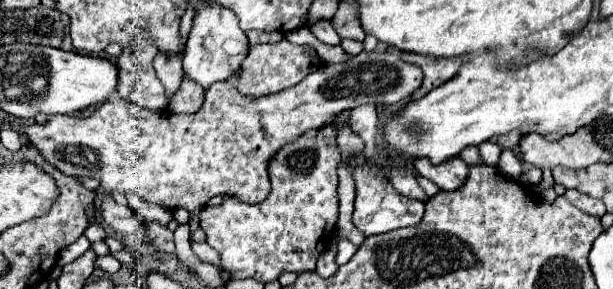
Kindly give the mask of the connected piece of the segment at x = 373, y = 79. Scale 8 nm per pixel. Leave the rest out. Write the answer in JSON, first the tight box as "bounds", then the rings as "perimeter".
{"bounds":[24,52,422,210],"perimeter":[[[362,52],[342,64],[326,64],[314,70],[294,88],[264,100],[248,100],[236,92],[232,82],[220,82],[206,90],[206,102],[196,114],[176,116],[168,110],[152,112],[136,104],[114,98],[102,104],[88,120],[76,120],[68,114],[48,116],[44,124],[30,124],[24,128],[28,144],[42,152],[44,160],[66,176],[98,178],[108,192],[134,192],[150,204],[166,206],[170,210],[188,208],[200,210],[217,195],[240,196],[244,202],[260,202],[266,198],[268,186],[268,160],[296,136],[330,124],[340,112],[352,110],[360,104],[396,104],[410,98],[422,86],[422,70],[416,64],[404,62],[398,54],[390,52]]]}

